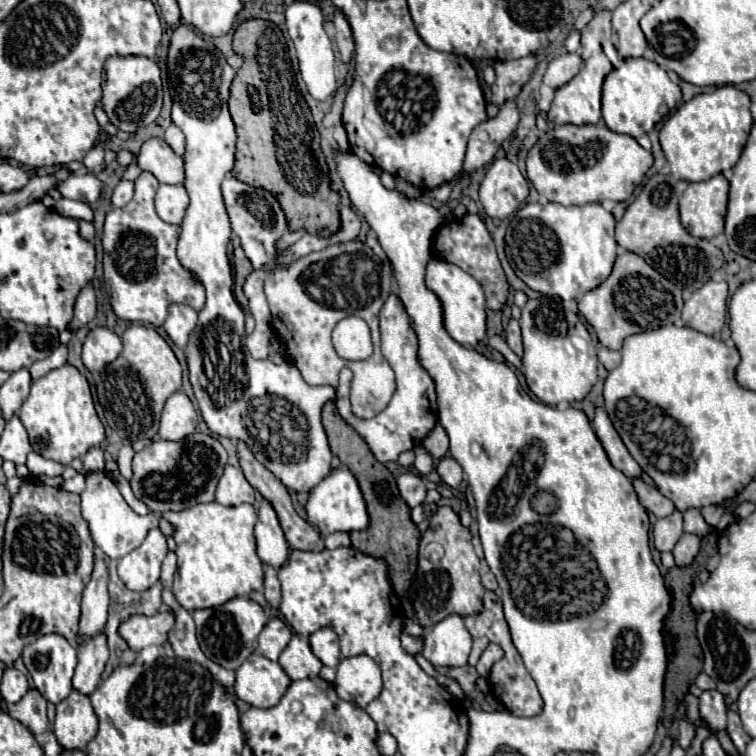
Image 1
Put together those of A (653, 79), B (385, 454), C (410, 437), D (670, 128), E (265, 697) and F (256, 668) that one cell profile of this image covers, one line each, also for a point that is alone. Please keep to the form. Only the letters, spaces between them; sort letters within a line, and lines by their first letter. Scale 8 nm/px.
A
B C
D
E F

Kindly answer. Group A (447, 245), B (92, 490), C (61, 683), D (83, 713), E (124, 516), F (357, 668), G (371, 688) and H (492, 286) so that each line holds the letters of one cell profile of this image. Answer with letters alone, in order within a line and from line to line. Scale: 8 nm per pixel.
A H
B E
C
D
F G

